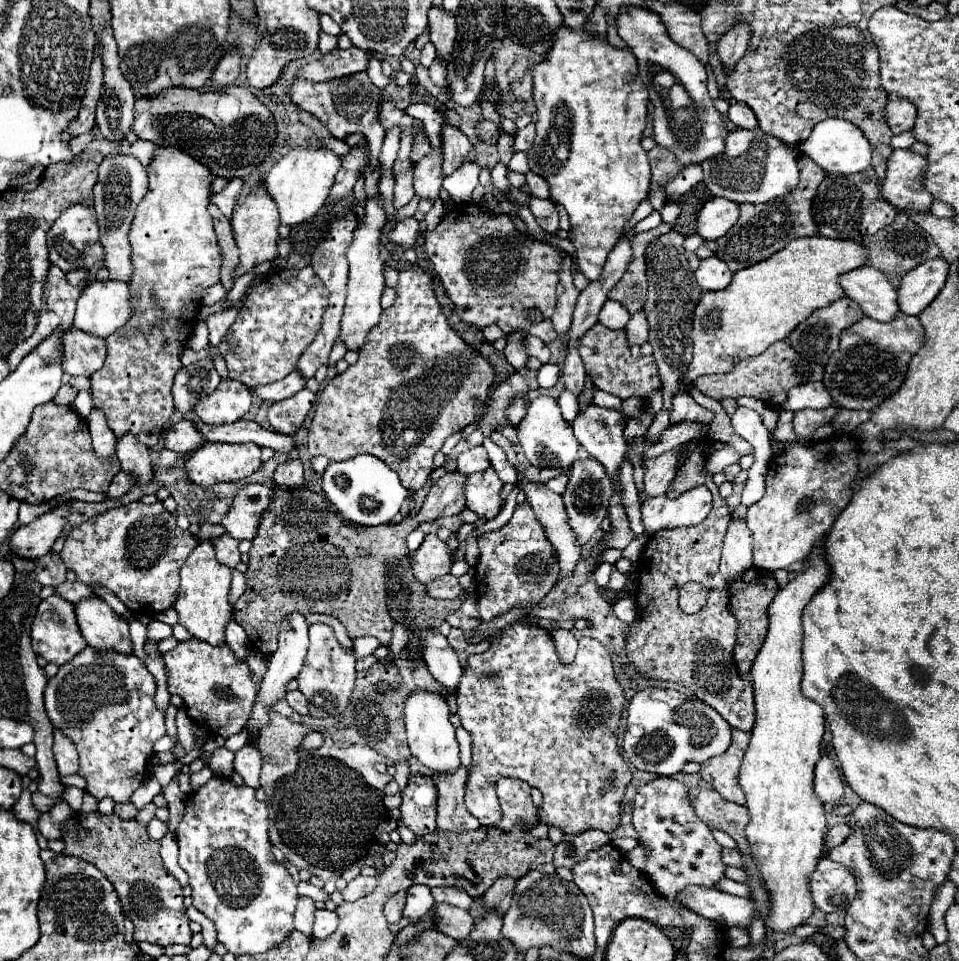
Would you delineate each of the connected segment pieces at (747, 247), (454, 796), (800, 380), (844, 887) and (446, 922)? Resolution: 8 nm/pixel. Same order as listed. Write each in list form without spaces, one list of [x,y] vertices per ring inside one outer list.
[[[801,154],[797,158],[797,165],[800,180],[795,190],[787,194],[787,198],[781,198],[775,204],[741,204],[741,214],[739,214],[737,224],[723,238],[717,240],[715,256],[727,262],[731,272],[743,270],[747,266],[753,266],[773,256],[795,238],[817,234],[813,214],[811,214],[811,200],[817,192],[817,186],[825,178],[825,170],[821,166],[815,166],[815,162],[807,158],[807,154]]]
[[[459,768],[455,774],[439,774],[435,784],[439,790],[437,828],[463,834],[467,830],[479,830],[479,820],[467,812],[463,804],[467,770]]]
[[[781,340],[781,342],[775,342],[773,346],[769,346],[763,354],[737,362],[733,366],[733,370],[727,374],[713,374],[713,376],[709,374],[709,376],[695,378],[693,386],[715,400],[753,396],[753,398],[765,402],[767,406],[777,406],[777,404],[785,402],[787,392],[793,386],[799,386],[805,382],[819,382],[819,380],[823,380],[823,366],[799,358],[799,354],[791,348],[791,344],[787,340]]]
[[[821,858],[811,876],[811,896],[823,912],[843,912],[857,894],[855,876],[837,862]]]
[[[435,904],[433,906],[435,918],[437,918],[437,930],[455,938],[455,940],[467,940],[471,936],[471,930],[475,928],[475,920],[469,912],[451,906],[451,904]]]

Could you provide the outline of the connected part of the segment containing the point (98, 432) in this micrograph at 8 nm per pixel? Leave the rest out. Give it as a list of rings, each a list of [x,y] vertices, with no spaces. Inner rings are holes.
[[[91,410],[91,414],[87,416],[87,424],[89,424],[89,432],[93,438],[93,448],[97,456],[115,456],[115,444],[117,438],[113,436],[113,432],[105,426],[105,416],[99,410]]]

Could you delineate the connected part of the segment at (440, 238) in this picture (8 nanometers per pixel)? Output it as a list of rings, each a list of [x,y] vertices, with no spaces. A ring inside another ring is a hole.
[[[465,204],[459,208],[451,208],[443,216],[441,224],[433,232],[425,234],[425,252],[445,288],[445,294],[453,302],[455,312],[463,322],[479,330],[495,324],[505,334],[523,330],[523,334],[527,336],[533,334],[541,338],[545,344],[557,338],[549,318],[555,310],[555,288],[559,282],[559,270],[563,266],[563,256],[551,244],[543,244],[533,238],[523,238],[523,234],[515,230],[515,222],[511,222],[509,214],[489,214],[481,210],[481,206],[477,204]],[[529,308],[539,308],[545,320],[539,324],[525,322],[525,312]]]

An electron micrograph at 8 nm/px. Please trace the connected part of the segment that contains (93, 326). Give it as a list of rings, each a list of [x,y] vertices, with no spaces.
[[[91,282],[77,300],[73,328],[107,338],[121,328],[131,314],[127,292],[125,282]]]

